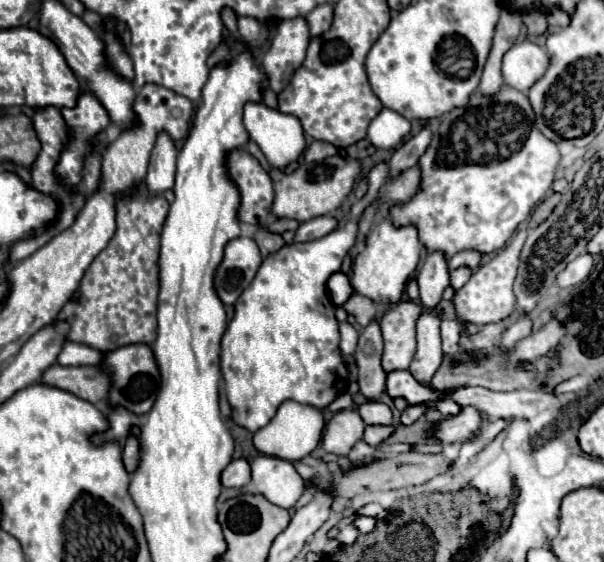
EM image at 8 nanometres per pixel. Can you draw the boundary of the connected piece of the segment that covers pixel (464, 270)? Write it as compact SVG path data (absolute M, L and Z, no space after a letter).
M458 267L456 271L450 273L450 285L454 289L460 289L470 279L470 275L472 275L472 269L470 267Z

